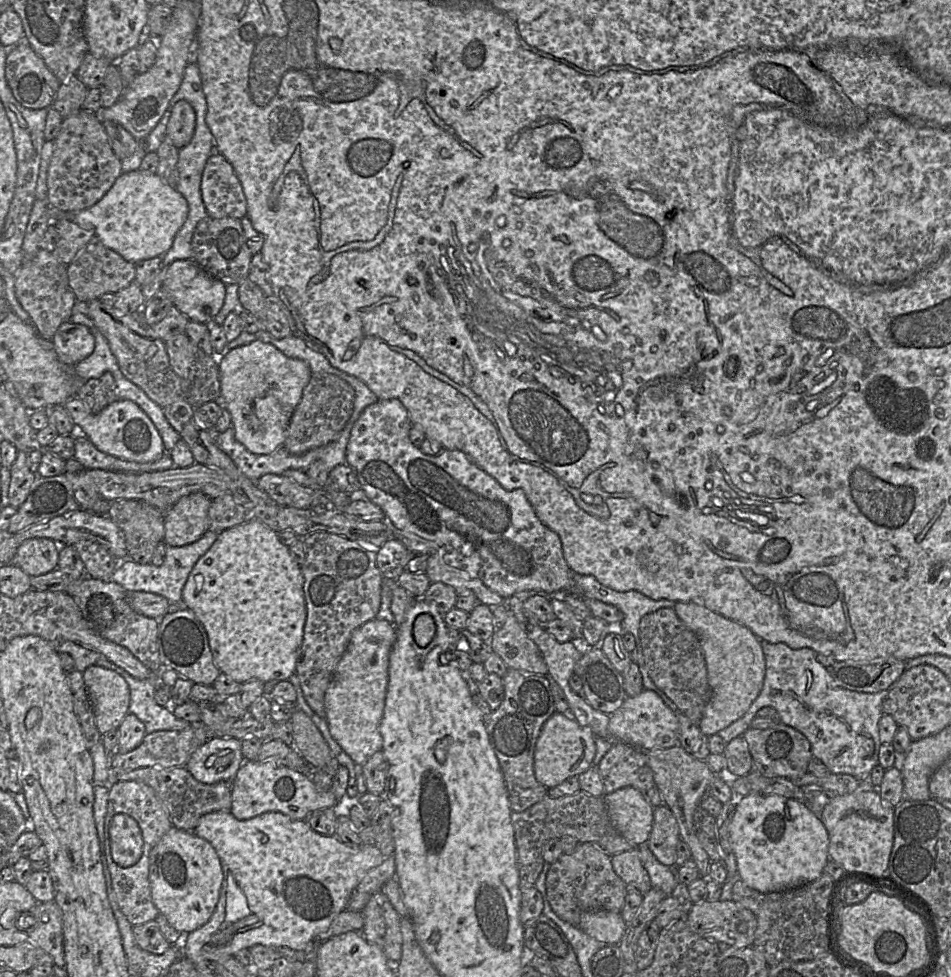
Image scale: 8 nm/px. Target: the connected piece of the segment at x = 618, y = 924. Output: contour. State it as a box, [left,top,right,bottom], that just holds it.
[577,911,626,945]

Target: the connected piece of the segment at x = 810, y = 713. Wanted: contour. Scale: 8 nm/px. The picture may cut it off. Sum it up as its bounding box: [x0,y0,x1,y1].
[719,641,888,781]

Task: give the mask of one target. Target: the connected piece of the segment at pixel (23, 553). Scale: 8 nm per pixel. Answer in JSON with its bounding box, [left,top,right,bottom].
[12,538,61,577]

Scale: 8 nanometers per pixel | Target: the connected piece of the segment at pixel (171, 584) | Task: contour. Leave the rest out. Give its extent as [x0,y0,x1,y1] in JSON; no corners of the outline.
[109,531,218,607]

